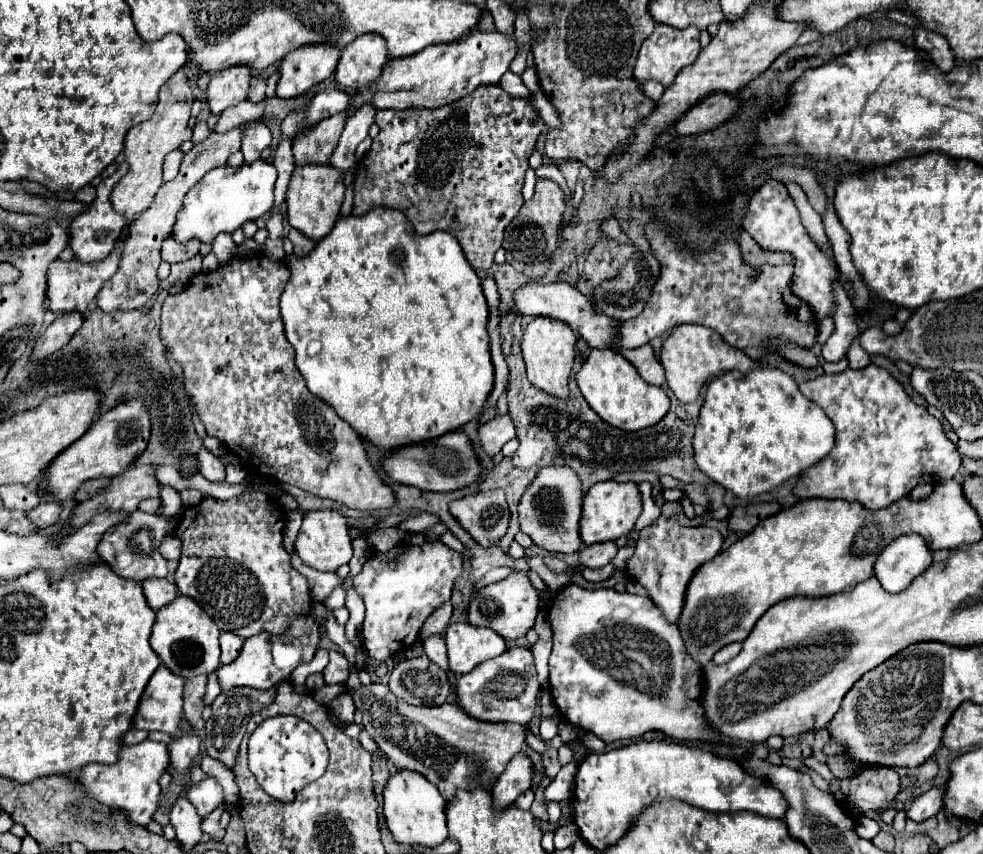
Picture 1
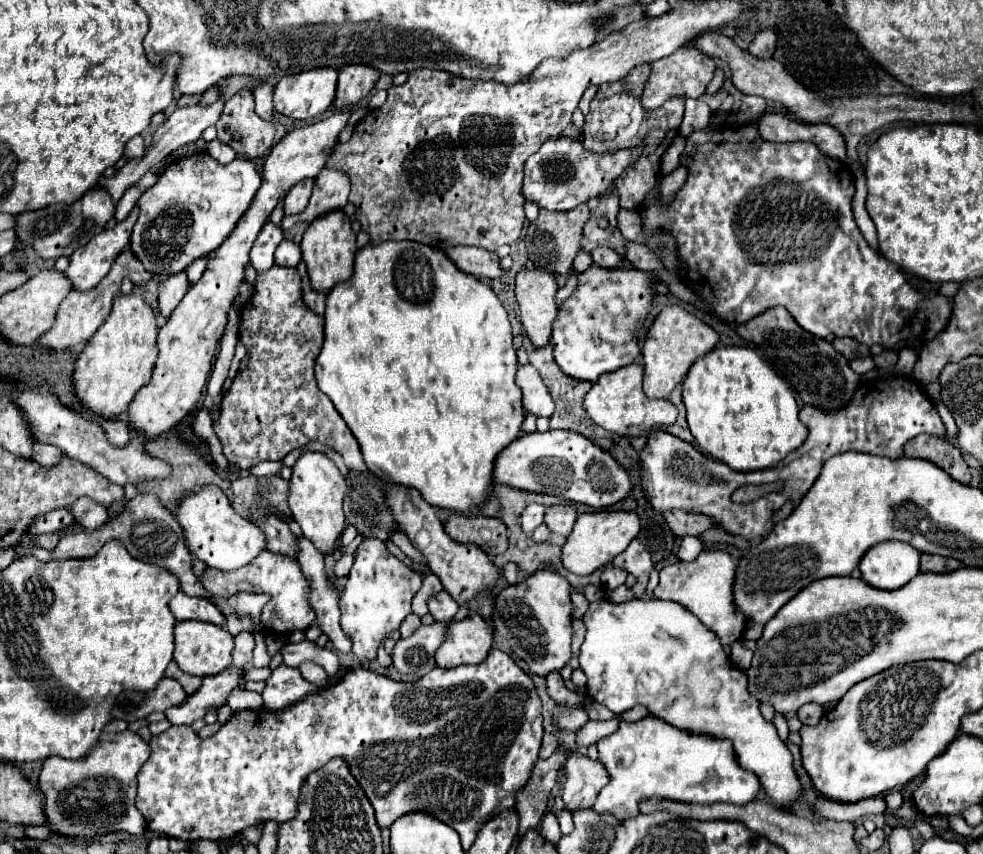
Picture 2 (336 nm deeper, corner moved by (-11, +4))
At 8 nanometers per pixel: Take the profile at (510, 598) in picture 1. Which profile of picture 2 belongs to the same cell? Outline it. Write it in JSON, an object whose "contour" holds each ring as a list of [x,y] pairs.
{"contour":[[[537,570],[533,578],[525,578],[497,594],[493,628],[509,646],[511,654],[527,662],[531,674],[545,678],[567,666],[571,660],[571,612],[571,584],[551,570]]]}

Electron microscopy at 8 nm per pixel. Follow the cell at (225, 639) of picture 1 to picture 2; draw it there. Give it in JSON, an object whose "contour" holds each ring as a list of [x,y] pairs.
{"contour":[[[241,632],[239,636],[235,636],[235,648],[233,648],[233,666],[235,666],[235,668],[245,668],[245,666],[251,662],[253,648],[255,648],[253,634],[249,634],[249,632]]]}

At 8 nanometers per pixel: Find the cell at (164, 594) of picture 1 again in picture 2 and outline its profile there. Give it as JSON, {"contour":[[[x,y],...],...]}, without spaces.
{"contour":[[[179,592],[173,602],[169,602],[175,618],[179,620],[203,620],[225,628],[225,616],[213,606],[207,598],[191,598],[183,592]]]}

